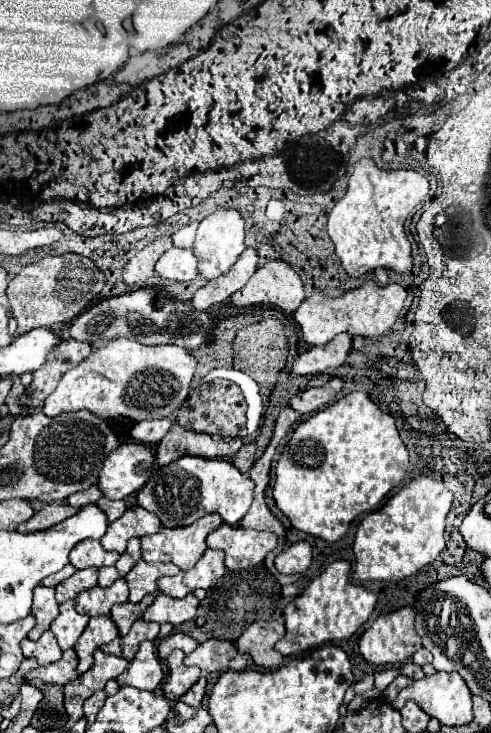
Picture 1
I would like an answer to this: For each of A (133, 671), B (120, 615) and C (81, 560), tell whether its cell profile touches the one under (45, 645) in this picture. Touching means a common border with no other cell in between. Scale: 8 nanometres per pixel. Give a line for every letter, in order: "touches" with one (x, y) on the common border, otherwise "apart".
A: apart
B: apart
C: apart

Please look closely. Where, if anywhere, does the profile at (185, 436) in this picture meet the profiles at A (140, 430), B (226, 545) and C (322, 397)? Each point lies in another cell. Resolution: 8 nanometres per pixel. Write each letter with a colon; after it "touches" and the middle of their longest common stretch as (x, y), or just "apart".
A: touches (165, 433)
B: apart
C: apart

